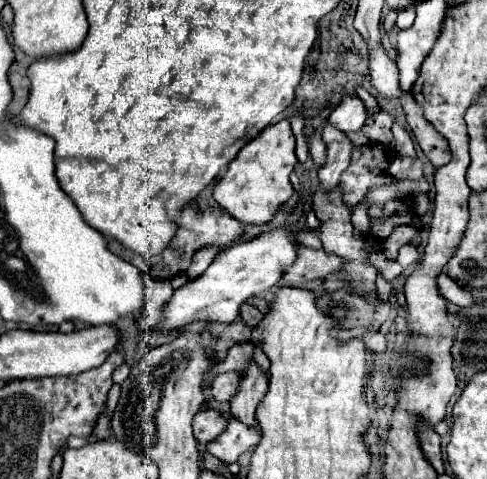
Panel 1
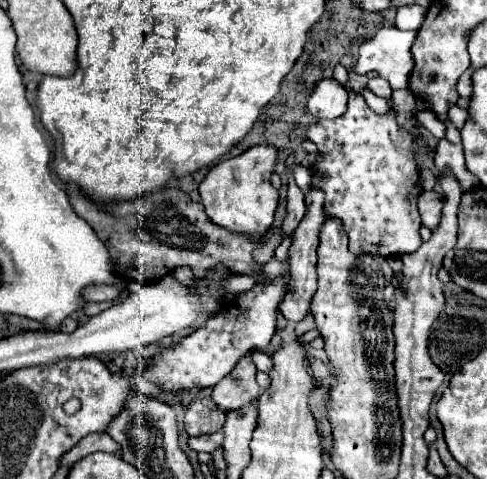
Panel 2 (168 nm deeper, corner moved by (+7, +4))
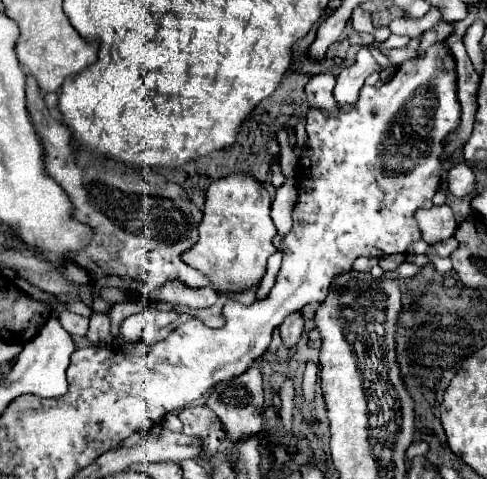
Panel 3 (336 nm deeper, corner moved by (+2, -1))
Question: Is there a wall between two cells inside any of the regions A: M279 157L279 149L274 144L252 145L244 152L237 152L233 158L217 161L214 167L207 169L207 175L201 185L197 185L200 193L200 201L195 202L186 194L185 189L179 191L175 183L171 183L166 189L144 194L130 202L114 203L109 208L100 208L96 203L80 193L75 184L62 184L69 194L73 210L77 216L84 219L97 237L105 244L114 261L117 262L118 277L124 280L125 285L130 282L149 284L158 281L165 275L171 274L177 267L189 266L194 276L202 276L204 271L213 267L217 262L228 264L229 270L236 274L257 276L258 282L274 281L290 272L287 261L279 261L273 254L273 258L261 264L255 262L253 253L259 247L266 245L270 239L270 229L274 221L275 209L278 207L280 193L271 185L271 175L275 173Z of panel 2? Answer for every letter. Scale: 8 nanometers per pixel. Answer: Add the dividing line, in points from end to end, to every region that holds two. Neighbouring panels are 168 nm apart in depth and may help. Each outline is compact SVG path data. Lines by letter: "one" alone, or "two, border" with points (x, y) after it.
A: two, border (202, 201), (204, 213), (226, 229), (252, 237), (268, 233)

